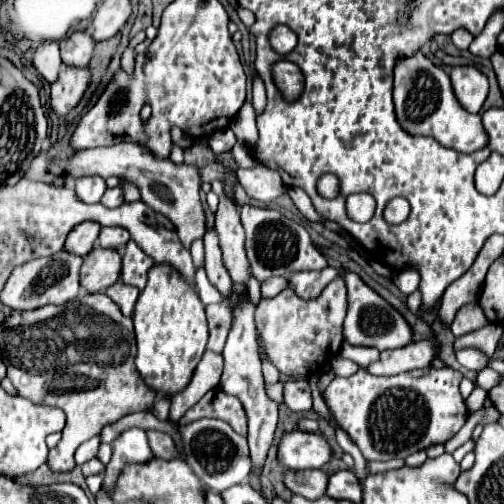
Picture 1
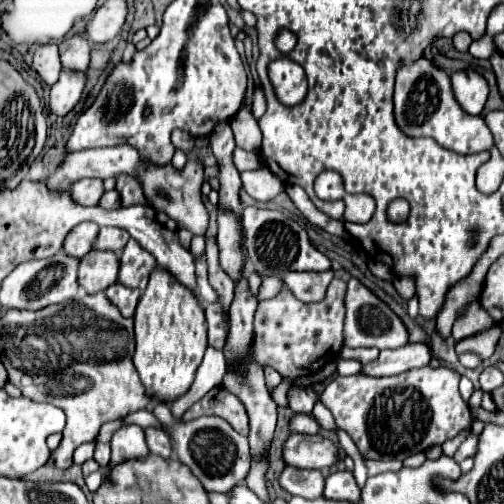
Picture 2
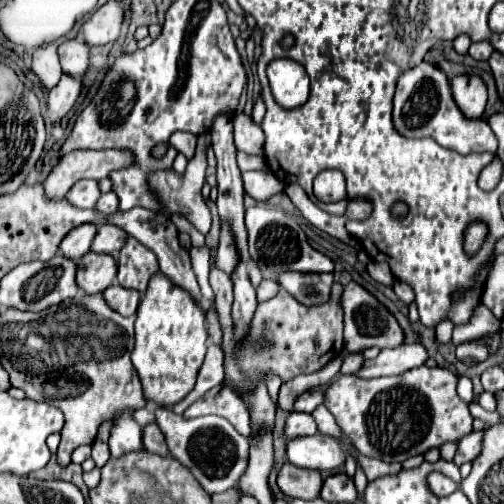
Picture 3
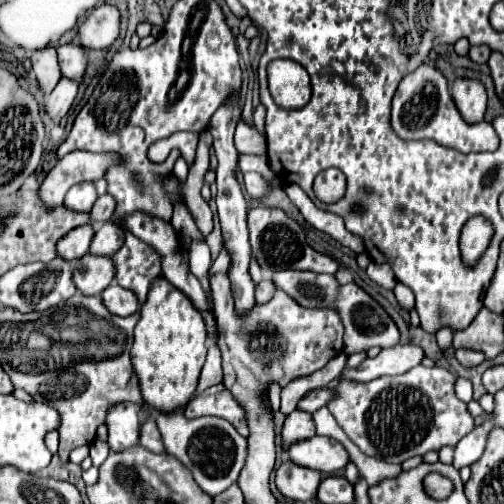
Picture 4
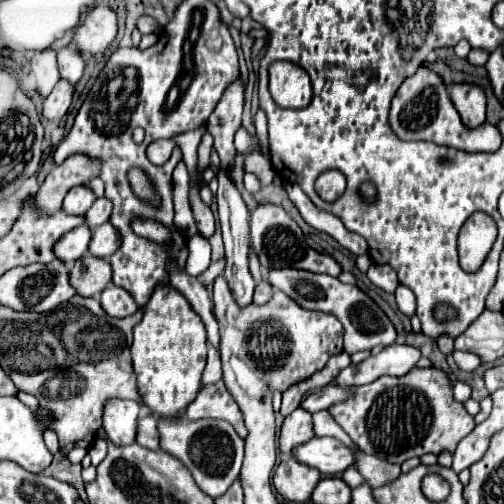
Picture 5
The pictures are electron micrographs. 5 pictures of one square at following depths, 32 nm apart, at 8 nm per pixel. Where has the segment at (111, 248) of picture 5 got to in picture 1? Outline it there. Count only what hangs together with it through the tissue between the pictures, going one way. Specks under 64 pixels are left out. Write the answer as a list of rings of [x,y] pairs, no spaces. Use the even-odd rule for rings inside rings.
[[[110,226],[110,228],[102,228],[100,236],[98,236],[98,244],[102,248],[118,248],[124,250],[124,244],[128,244],[130,236],[128,230],[124,230],[122,226]]]

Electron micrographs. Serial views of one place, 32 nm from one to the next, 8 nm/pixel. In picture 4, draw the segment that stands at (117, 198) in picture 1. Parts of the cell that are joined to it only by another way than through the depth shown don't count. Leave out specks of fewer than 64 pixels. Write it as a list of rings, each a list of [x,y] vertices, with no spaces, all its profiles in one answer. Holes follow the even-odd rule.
[[[110,194],[100,196],[100,198],[96,200],[94,208],[92,208],[92,214],[96,216],[96,222],[94,222],[94,224],[102,224],[102,222],[110,220],[110,216],[112,216],[114,210],[116,210],[114,204],[116,204],[116,202],[114,202],[114,196],[110,196]]]

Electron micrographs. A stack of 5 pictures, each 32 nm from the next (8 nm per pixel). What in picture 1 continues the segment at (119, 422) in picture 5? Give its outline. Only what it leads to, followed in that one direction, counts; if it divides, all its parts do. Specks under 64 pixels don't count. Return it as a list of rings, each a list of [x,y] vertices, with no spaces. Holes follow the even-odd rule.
[[[130,428],[126,430],[122,436],[118,436],[114,440],[114,454],[112,460],[106,466],[104,472],[104,492],[108,496],[112,496],[112,492],[116,490],[116,482],[124,470],[124,466],[130,464],[146,464],[154,454],[148,446],[148,438],[146,432],[140,428]]]

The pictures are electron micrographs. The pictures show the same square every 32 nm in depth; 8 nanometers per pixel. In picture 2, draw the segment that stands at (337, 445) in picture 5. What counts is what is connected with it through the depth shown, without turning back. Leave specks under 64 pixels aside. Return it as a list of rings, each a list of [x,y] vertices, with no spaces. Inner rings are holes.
[[[290,434],[282,446],[286,466],[326,468],[336,462],[336,446],[320,434]]]

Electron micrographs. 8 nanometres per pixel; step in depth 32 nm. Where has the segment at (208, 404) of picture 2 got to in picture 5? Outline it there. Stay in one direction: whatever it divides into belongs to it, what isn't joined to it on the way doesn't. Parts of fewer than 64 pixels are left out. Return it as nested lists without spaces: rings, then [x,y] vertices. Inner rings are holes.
[[[216,382],[216,384],[202,388],[200,394],[196,396],[196,400],[186,408],[186,418],[188,420],[220,418],[220,420],[230,422],[242,438],[246,438],[246,434],[248,434],[246,426],[244,426],[242,410],[238,408],[232,394],[226,390],[224,382]]]

